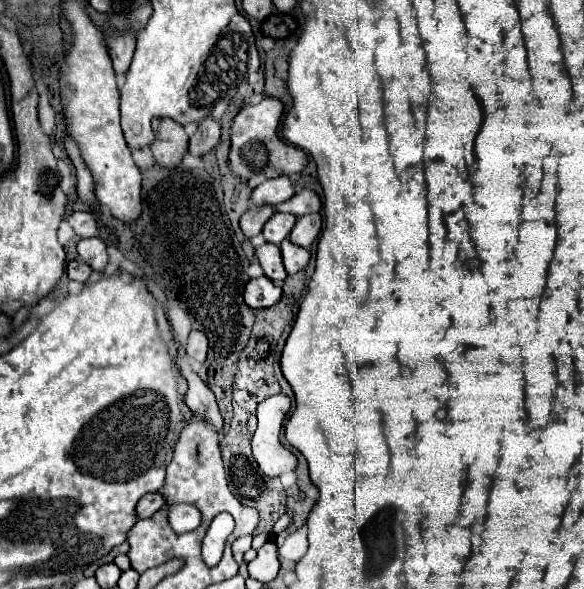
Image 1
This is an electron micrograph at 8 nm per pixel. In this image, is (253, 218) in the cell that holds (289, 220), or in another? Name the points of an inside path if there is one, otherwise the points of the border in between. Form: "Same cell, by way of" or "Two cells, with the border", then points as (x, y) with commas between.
Two cells, with the border (260, 237), (264, 225), (270, 220), (270, 217), (272, 217), (272, 215), (274, 215), (275, 212)

